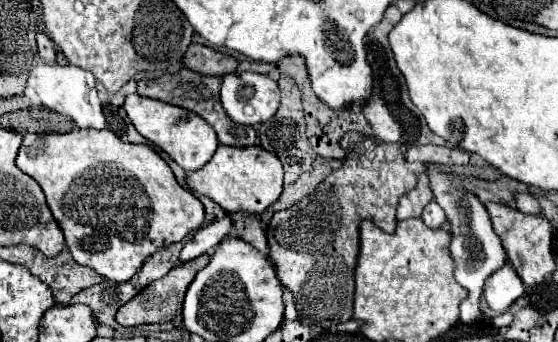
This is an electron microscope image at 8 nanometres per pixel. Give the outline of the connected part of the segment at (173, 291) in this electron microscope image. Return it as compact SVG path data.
M202 254L202 256L194 258L194 260L178 264L164 278L152 282L148 288L140 290L140 294L136 294L136 298L132 298L130 302L126 302L116 312L116 322L122 324L122 326L140 326L140 324L170 322L170 320L174 320L176 316L182 314L182 300L184 300L184 290L188 288L188 282L192 282L192 278L198 274L198 270L202 270L208 262L210 262L210 256Z

